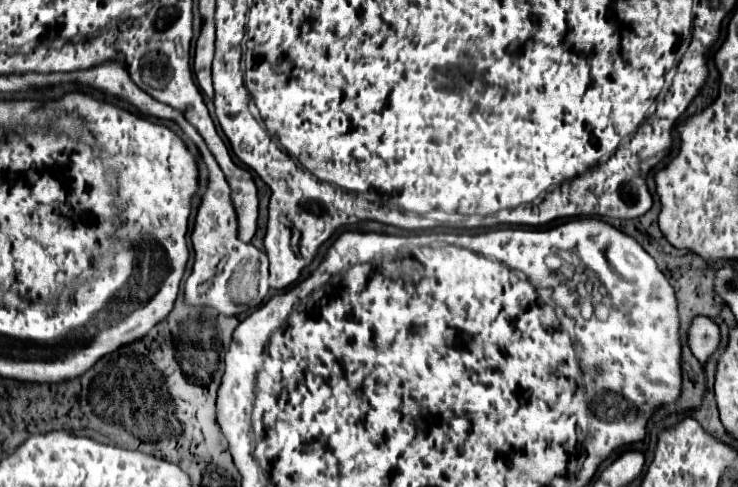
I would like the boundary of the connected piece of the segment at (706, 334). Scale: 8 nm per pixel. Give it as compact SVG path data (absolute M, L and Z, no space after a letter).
M698 317L692 321L692 327L688 331L688 343L696 359L700 363L706 363L720 345L720 327L708 317Z

